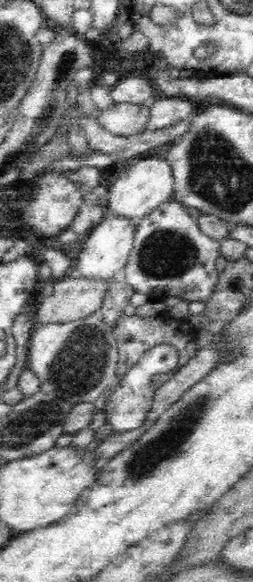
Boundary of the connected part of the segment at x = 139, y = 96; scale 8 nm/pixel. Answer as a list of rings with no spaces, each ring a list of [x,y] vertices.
[[[144,72],[141,75],[129,74],[123,77],[123,80],[118,79],[109,89],[110,96],[116,104],[141,104],[155,95],[157,91],[154,81],[149,80]]]

